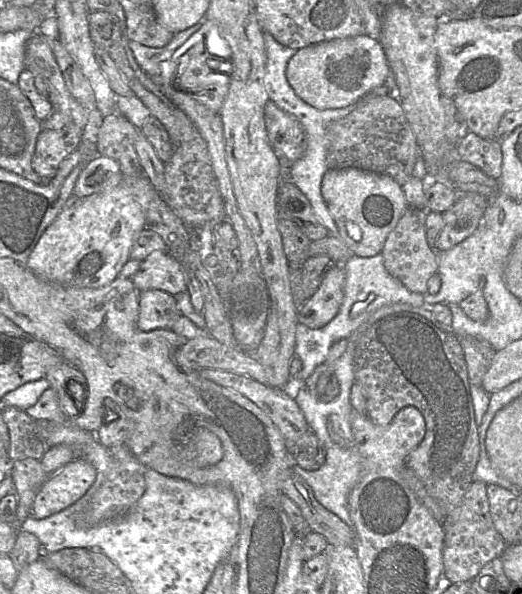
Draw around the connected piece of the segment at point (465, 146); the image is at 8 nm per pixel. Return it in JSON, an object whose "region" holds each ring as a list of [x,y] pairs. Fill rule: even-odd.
{"region":[[[469,132],[457,146],[458,159],[472,163],[488,176],[499,179],[502,176],[503,154],[498,138],[484,139]]]}

